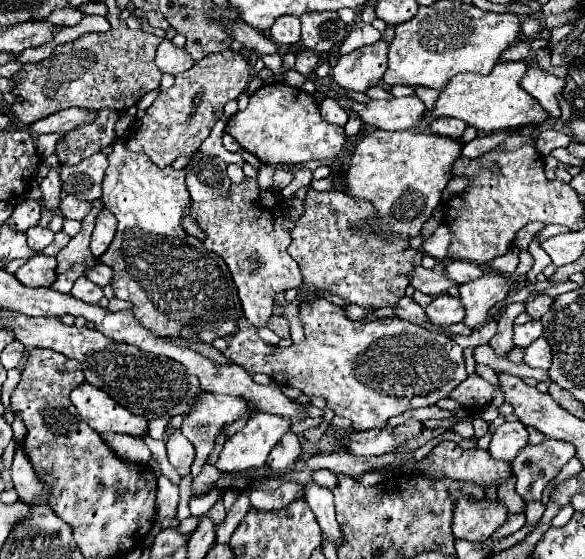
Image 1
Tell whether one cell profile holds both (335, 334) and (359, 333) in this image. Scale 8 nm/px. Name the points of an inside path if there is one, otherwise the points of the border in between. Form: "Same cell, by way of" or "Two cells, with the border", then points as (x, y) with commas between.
Same cell, by way of (336, 340)

